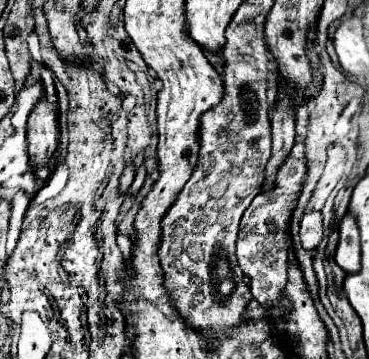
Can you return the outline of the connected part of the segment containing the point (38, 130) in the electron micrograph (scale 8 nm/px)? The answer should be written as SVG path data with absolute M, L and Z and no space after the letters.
M43 93L27 121L31 169L43 167L57 149L57 111L51 111L51 105L49 95Z

